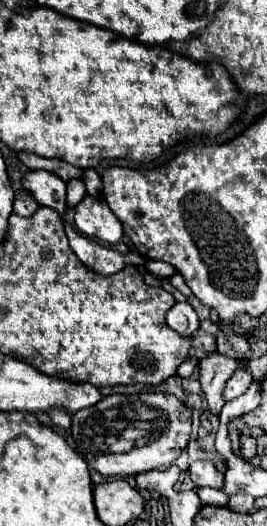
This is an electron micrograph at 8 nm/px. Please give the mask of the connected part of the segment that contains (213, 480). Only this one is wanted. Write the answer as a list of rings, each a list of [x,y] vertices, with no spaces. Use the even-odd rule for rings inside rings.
[[[198,459],[198,461],[190,463],[188,473],[196,487],[222,487],[222,483],[224,483],[222,473],[208,459]]]

